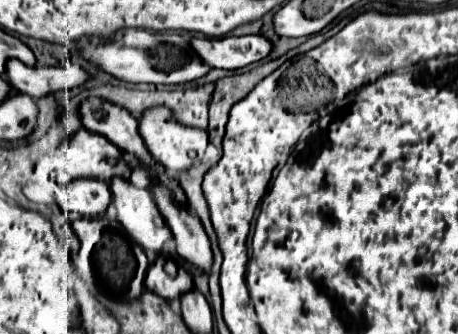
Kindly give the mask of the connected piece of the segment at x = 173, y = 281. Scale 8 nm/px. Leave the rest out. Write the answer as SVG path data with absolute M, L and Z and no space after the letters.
M157 258L149 272L147 272L147 280L145 280L145 286L151 290L151 292L157 292L159 296L163 296L165 300L175 300L179 298L183 292L191 290L193 286L193 276L187 268L179 268L175 276L169 276L165 270L163 270L163 258Z

